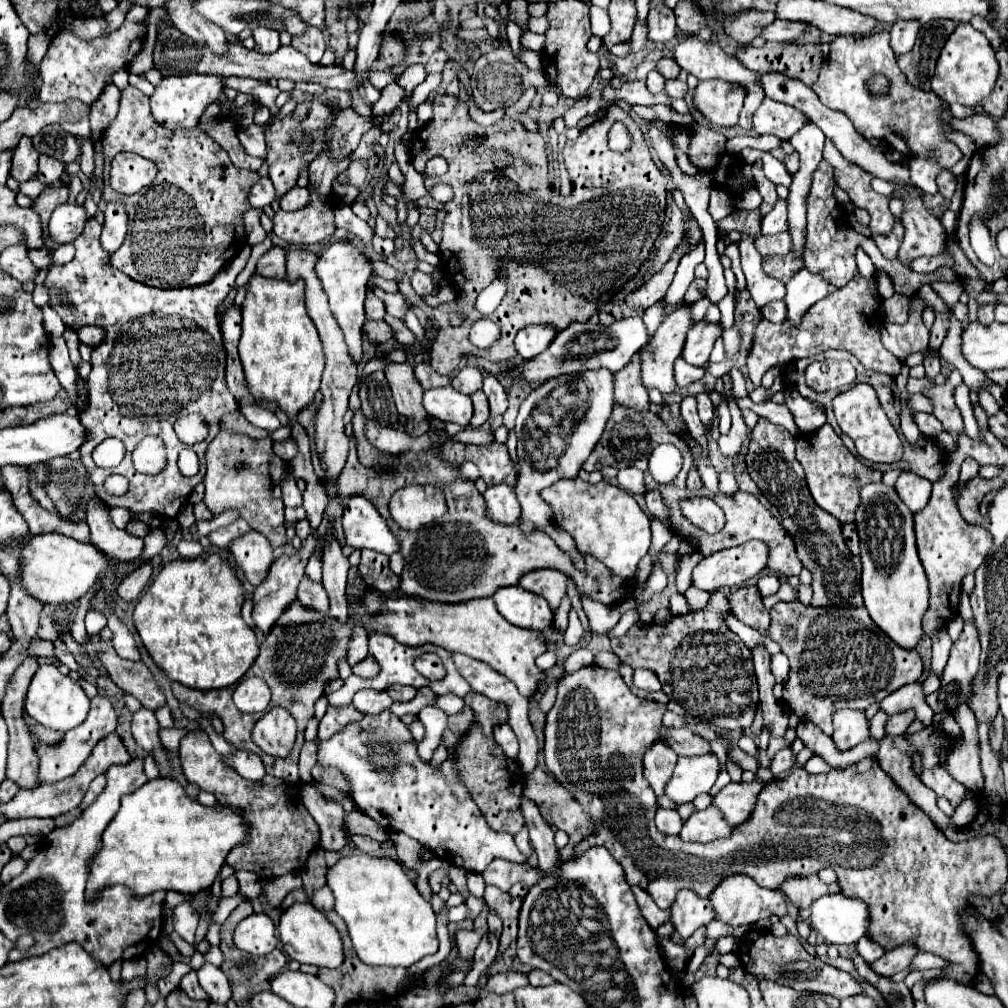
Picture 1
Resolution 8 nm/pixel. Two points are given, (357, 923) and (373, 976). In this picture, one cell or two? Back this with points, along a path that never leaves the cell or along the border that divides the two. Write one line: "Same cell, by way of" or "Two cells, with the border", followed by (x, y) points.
Two cells, with the border (334, 910), (347, 925), (347, 934), (351, 939), (351, 944), (353, 944), (355, 952), (363, 964), (391, 968), (408, 968)

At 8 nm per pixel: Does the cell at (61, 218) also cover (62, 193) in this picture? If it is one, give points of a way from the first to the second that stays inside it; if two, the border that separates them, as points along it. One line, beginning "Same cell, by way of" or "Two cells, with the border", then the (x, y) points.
Two cells, with the border (58, 245), (50, 237), (48, 229), (49, 218), (58, 205), (68, 201)

